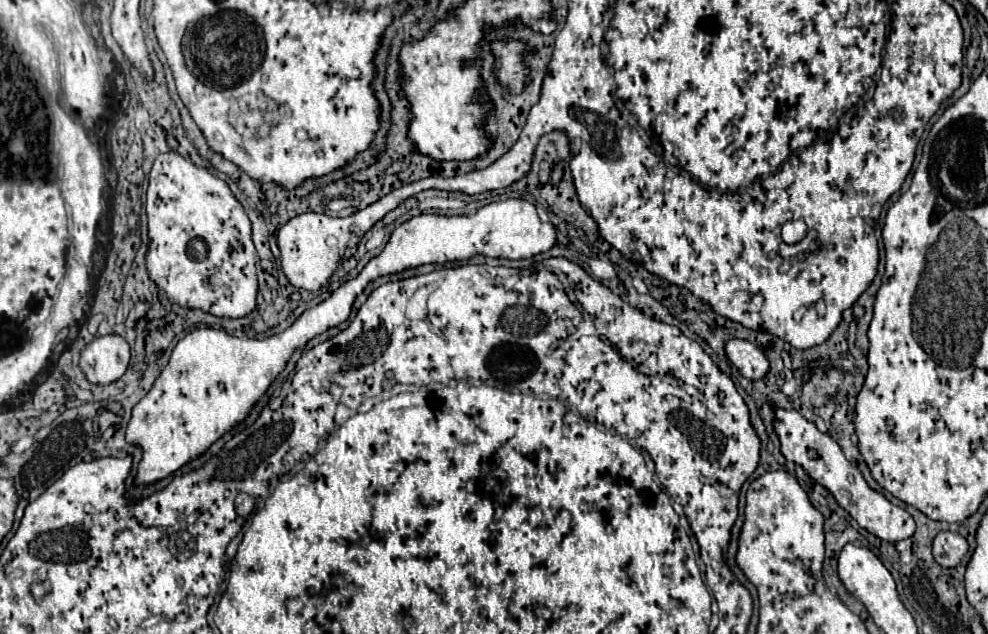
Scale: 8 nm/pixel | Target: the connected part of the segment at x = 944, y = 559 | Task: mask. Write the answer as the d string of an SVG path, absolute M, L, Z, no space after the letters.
M940 531L934 537L932 555L940 567L944 569L958 567L958 563L962 561L966 553L968 553L968 541L962 535L952 533L952 531Z

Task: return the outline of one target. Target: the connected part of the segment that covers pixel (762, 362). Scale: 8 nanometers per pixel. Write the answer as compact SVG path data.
M730 339L726 343L726 355L746 379L756 381L756 379L766 377L770 371L770 363L768 363L764 351L750 341Z

